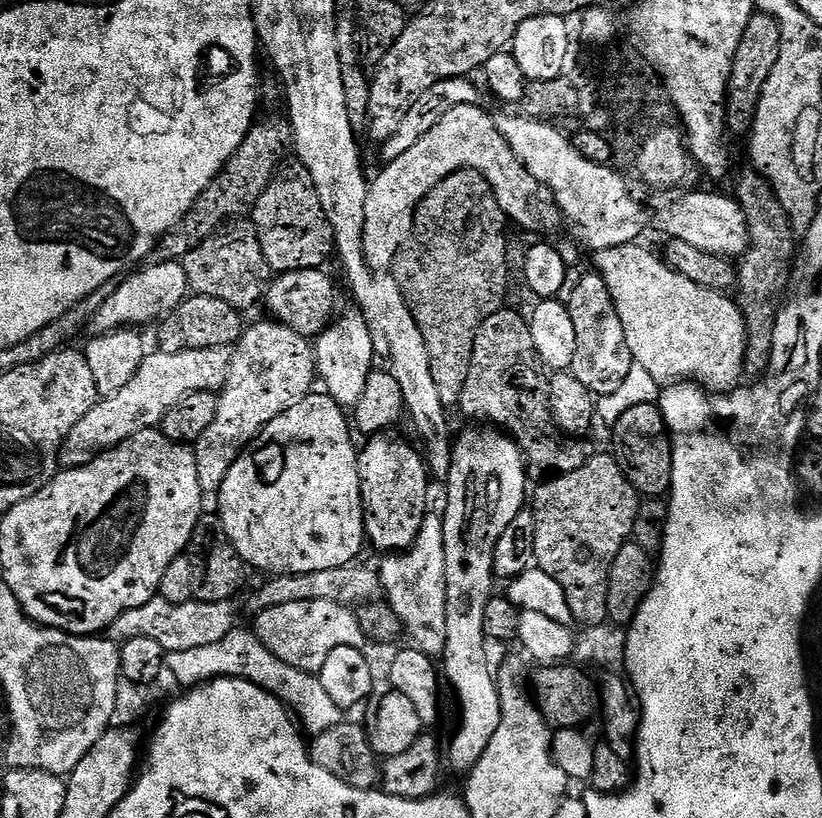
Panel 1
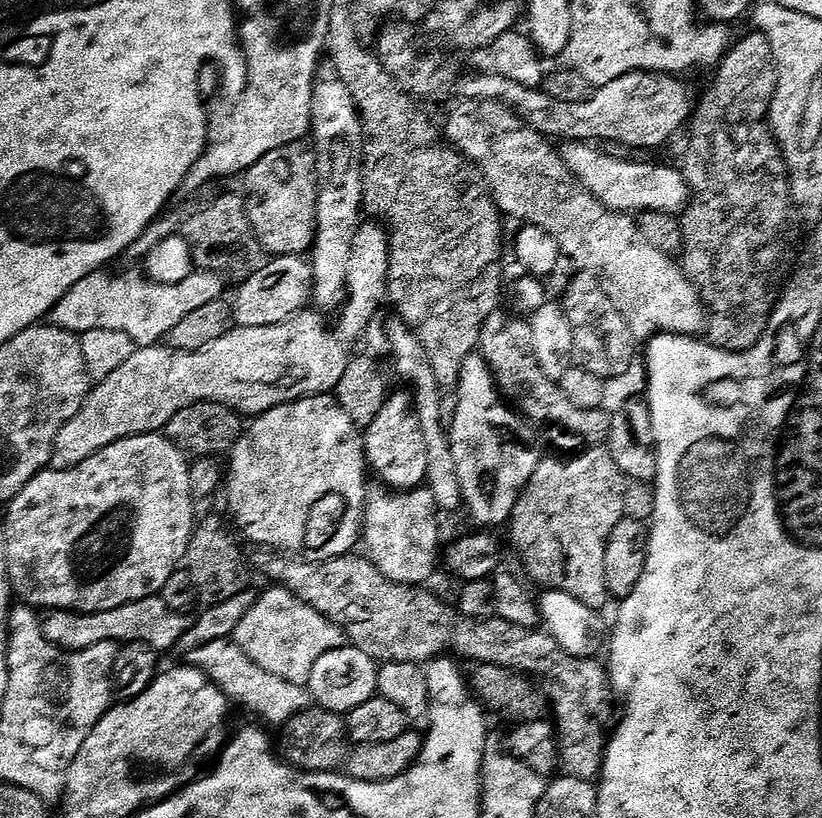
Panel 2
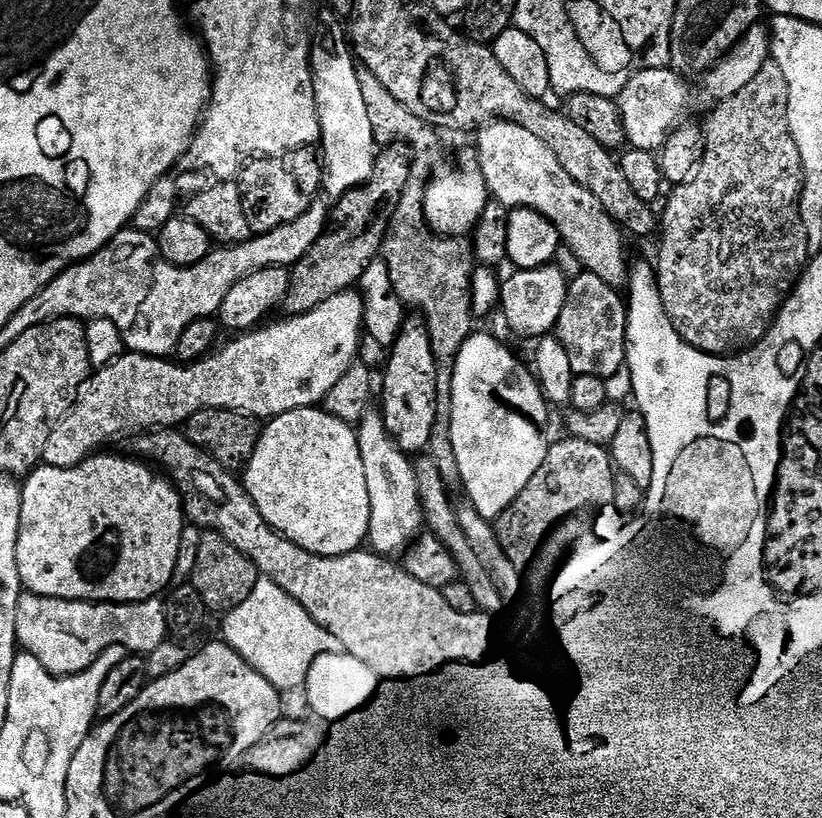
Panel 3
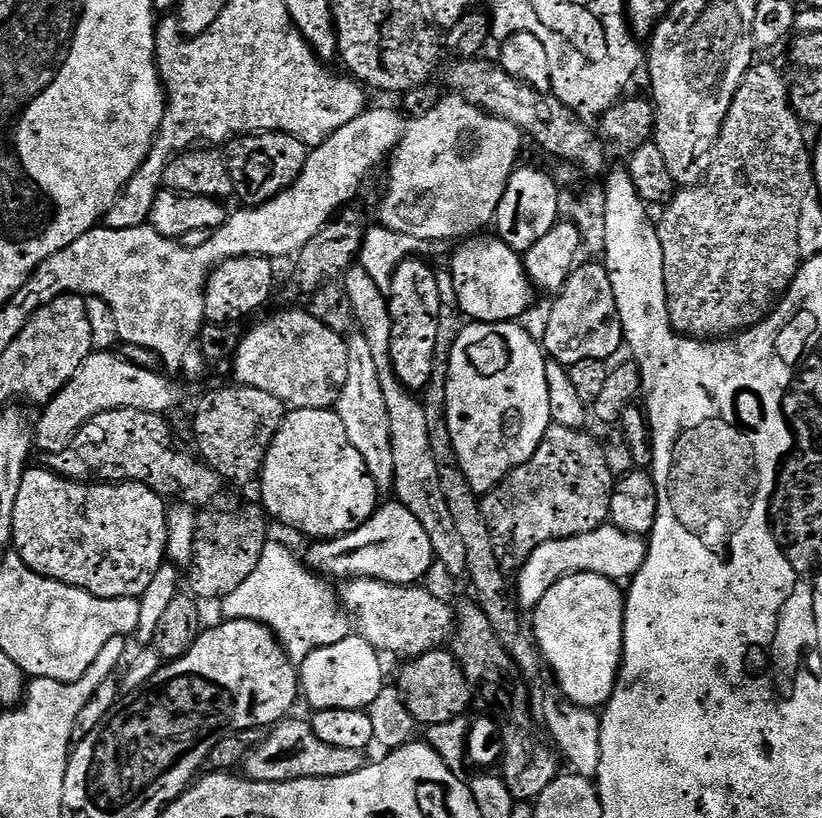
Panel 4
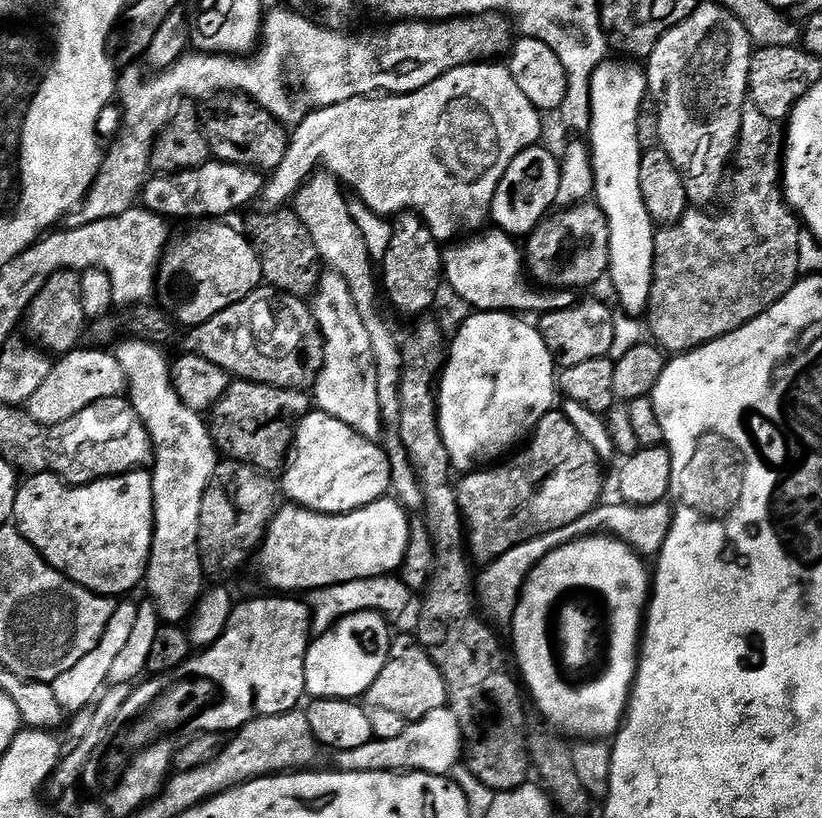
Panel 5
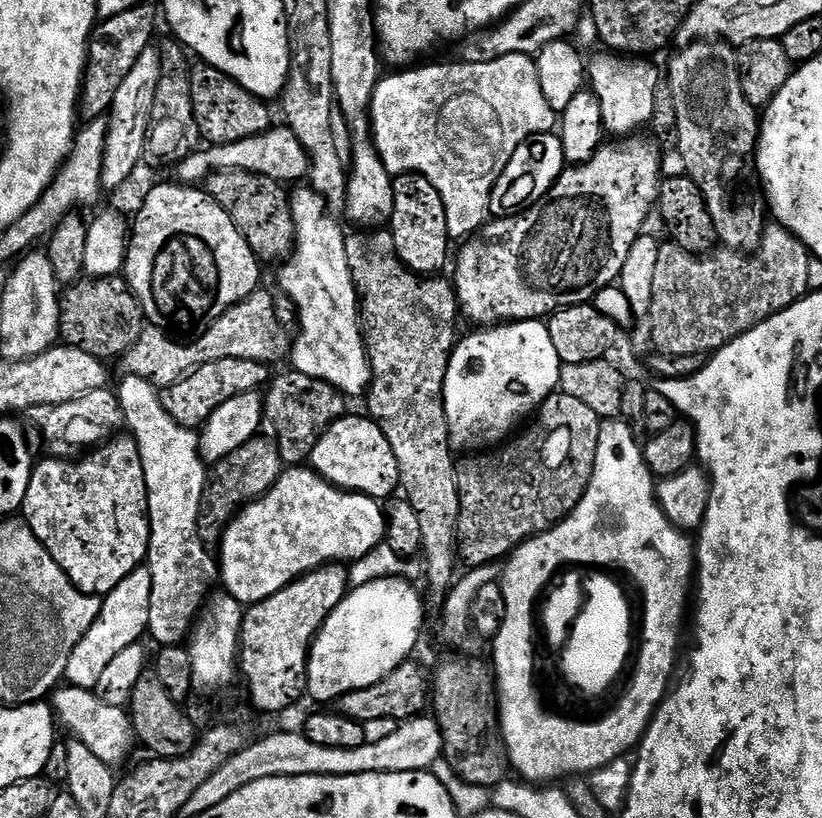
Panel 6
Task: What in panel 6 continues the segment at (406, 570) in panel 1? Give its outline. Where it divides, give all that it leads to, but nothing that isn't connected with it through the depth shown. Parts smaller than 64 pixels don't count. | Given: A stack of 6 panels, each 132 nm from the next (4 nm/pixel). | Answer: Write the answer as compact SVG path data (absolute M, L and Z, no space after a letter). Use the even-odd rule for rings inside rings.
M300 186L296 189L297 192L293 191L290 196L295 245L291 255L283 261L284 269L280 272L280 288L292 299L292 304L300 315L300 333L294 336L290 344L291 367L345 397L363 397L371 383L371 368L368 365L368 352L364 349L364 338L360 331L356 287L350 278L349 267L346 266L344 249L346 236L345 233L340 233L339 226L328 217L329 209L311 187Z

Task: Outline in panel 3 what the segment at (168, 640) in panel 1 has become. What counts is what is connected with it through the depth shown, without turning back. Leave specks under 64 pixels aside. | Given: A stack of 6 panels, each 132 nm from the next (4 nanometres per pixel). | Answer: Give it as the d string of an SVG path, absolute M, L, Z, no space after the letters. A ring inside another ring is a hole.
M21 595L16 607L16 643L23 651L38 658L40 665L54 676L73 676L91 666L98 654L115 644L121 644L132 654L147 654L154 651L169 635L164 617L165 601L160 598L139 600L133 604L109 604L91 600L63 600L49 596Z

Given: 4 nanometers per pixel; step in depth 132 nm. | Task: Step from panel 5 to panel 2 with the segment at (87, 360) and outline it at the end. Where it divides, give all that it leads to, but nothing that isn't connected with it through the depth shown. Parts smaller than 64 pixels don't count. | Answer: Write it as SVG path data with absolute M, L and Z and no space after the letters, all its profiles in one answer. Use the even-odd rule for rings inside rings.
M364 222L354 234L354 246L350 250L348 267L346 303L339 309L340 321L333 332L324 325L325 317L319 311L305 310L274 326L233 327L231 332L218 338L218 342L200 352L176 352L167 346L137 347L135 354L124 365L118 366L118 370L114 370L110 378L99 381L93 387L82 410L78 410L78 414L74 414L74 418L70 418L66 426L62 426L52 447L51 467L58 472L77 468L82 462L86 462L86 458L98 454L106 446L122 438L159 433L170 422L170 418L174 418L178 410L186 410L186 406L202 403L225 404L227 408L239 412L241 417L255 418L263 412L269 412L271 408L305 400L307 396L335 393L353 355L352 343L371 326L372 319L379 314L380 307L388 300L389 270L387 231L379 223Z

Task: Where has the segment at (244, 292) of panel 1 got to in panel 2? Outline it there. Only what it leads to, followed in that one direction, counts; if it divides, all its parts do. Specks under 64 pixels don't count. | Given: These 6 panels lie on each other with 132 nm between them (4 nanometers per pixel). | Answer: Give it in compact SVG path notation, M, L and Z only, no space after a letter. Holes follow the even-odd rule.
M243 195L220 196L200 213L193 215L186 225L189 250L193 265L201 272L215 272L225 278L233 276L243 282L265 263L266 253L252 233L250 218L244 209Z

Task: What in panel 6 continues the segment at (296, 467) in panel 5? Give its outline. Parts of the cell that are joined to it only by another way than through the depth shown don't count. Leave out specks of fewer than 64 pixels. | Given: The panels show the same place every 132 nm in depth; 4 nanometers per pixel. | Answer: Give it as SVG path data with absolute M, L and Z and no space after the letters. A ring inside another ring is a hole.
M345 414L334 421L320 435L312 451L310 464L316 475L333 488L361 492L371 500L384 502L395 497L400 487L398 458L394 458L394 450L390 450L390 442L386 442L380 427L371 418L361 416Z

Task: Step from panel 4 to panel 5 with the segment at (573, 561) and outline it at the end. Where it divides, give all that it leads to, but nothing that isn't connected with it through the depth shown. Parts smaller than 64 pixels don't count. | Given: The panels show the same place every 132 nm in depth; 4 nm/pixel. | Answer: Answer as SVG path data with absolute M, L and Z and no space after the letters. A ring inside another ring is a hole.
M665 502L638 508L635 504L615 503L601 503L582 518L578 518L578 522L570 522L570 526L562 526L558 530L547 532L538 538L530 538L526 542L514 546L514 550L506 550L506 554L502 554L502 558L487 565L481 571L484 573L481 576L479 573L478 576L478 604L483 615L493 625L511 625L512 616L516 613L516 607L520 601L520 592L524 589L528 575L538 566L538 562L542 562L542 558L546 558L546 554L550 554L554 549L568 544L571 540L579 540L581 536L605 532L607 535L615 536L618 540L623 540L635 552L640 553L641 557L652 558L660 553L672 529L673 505Z

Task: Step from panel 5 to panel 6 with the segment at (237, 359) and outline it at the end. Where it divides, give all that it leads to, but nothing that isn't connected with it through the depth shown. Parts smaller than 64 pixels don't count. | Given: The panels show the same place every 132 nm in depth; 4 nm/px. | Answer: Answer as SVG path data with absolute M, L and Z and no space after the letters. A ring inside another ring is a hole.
M257 290L240 304L235 304L226 311L222 318L215 320L203 334L187 342L173 338L167 331L145 327L144 332L134 342L129 352L125 352L122 363L133 376L148 380L158 390L174 386L186 379L191 372L197 372L210 362L226 358L249 360L259 364L275 366L280 359L290 352L290 336L284 333L280 325L280 316L276 313L276 304L265 290Z

